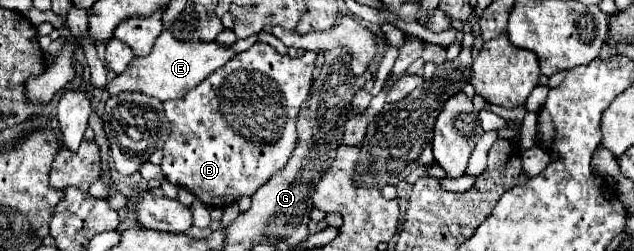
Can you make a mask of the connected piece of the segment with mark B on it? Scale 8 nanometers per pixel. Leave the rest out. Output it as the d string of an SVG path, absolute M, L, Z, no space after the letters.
M255 42L249 50L231 58L221 70L215 70L201 86L189 90L179 100L163 102L165 116L171 122L171 136L163 146L163 174L171 184L187 188L203 204L225 208L243 196L253 196L275 172L283 170L297 144L297 110L311 88L311 72L317 52L289 58L277 54L269 44Z

